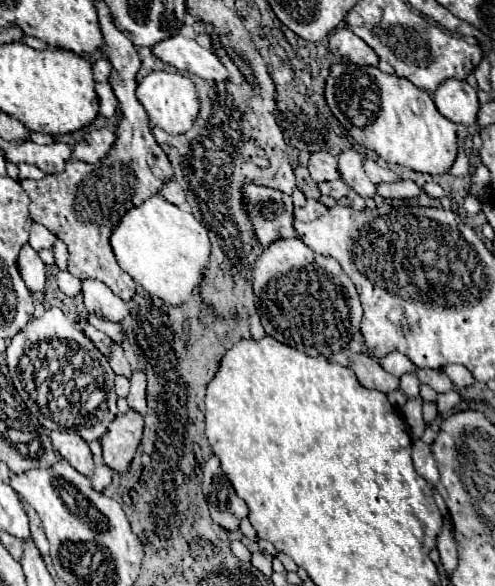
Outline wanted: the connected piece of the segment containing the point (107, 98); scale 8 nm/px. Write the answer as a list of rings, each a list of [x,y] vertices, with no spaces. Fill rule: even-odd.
[[[97,83],[95,91],[97,91],[97,97],[99,97],[101,115],[111,117],[115,113],[115,109],[117,109],[117,103],[119,103],[115,93],[113,93],[113,89],[111,89],[111,85],[109,83]]]

